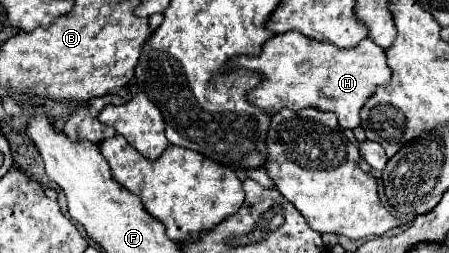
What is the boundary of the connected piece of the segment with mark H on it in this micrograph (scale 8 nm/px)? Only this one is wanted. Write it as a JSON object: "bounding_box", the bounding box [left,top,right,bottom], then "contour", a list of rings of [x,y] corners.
{"bounding_box":[226,31,392,129],"contour":[[[288,31],[270,37],[256,57],[232,57],[226,69],[248,69],[262,77],[260,85],[248,91],[248,101],[264,113],[276,113],[282,107],[292,111],[314,107],[318,111],[336,113],[342,129],[360,125],[360,109],[364,99],[372,95],[376,85],[388,83],[392,71],[386,65],[384,49],[364,39],[356,47],[340,49],[330,41],[314,41],[300,31]]]}

